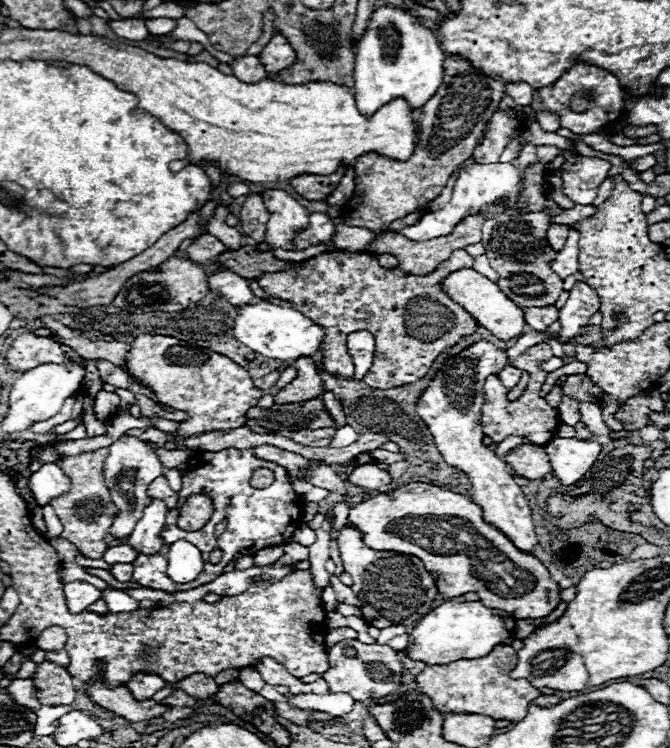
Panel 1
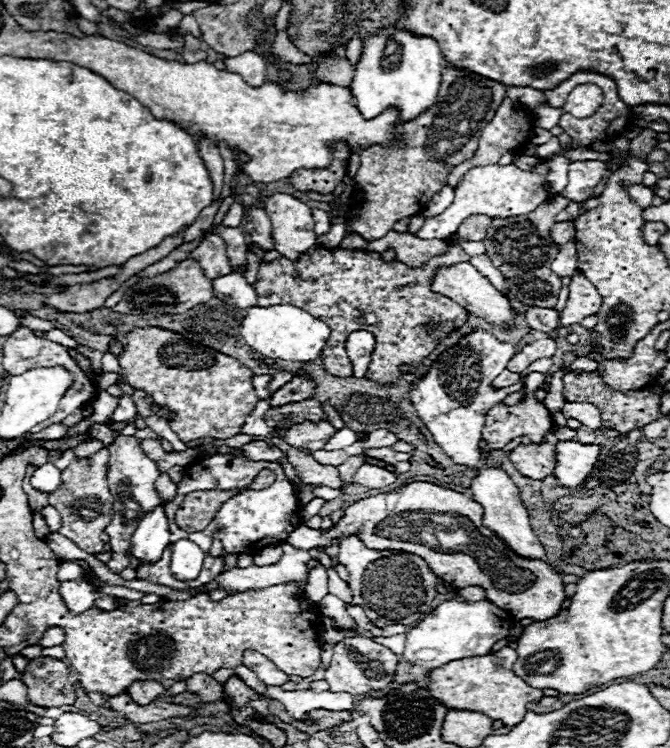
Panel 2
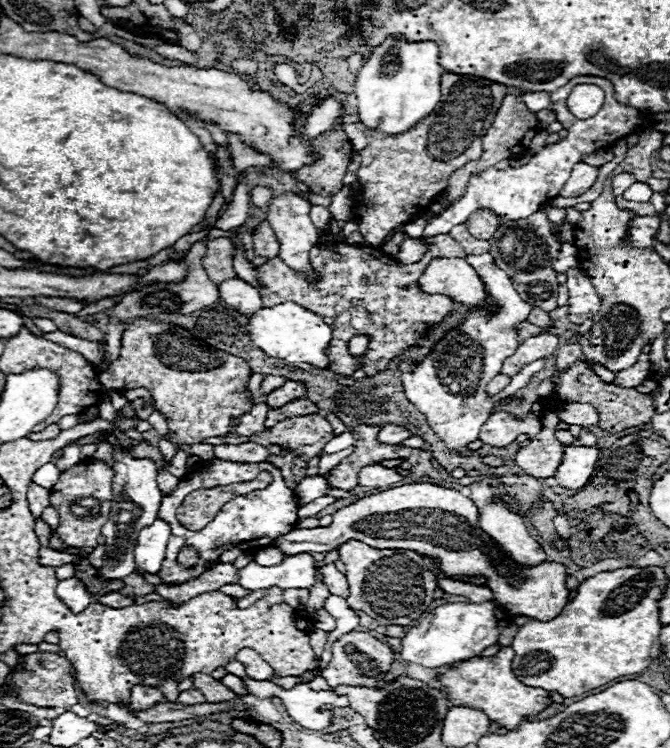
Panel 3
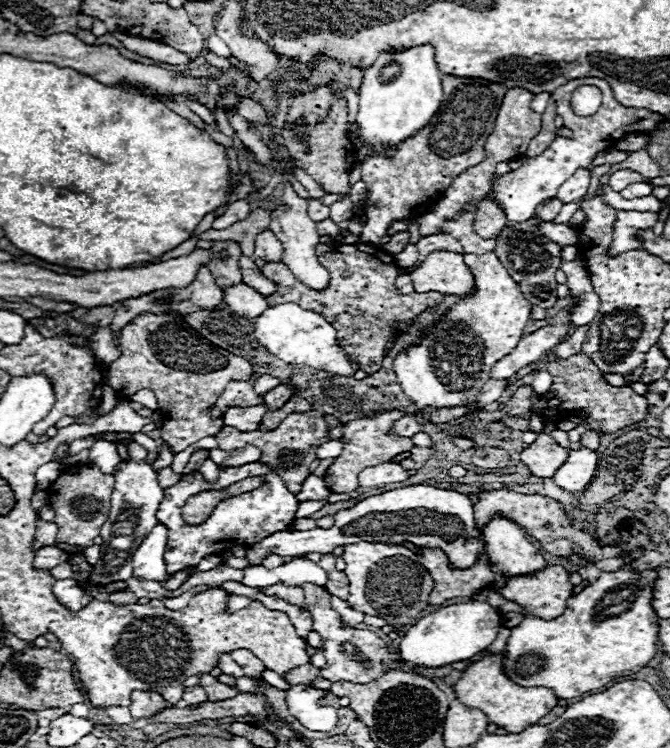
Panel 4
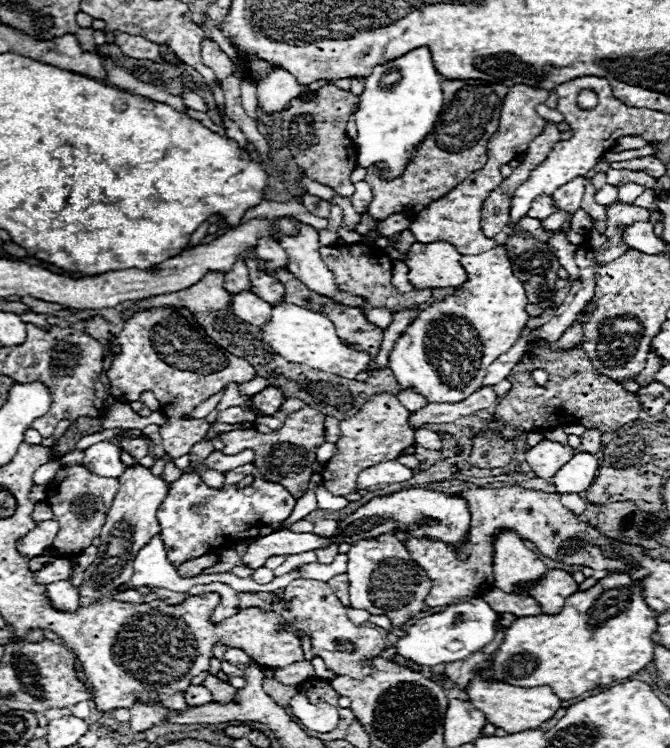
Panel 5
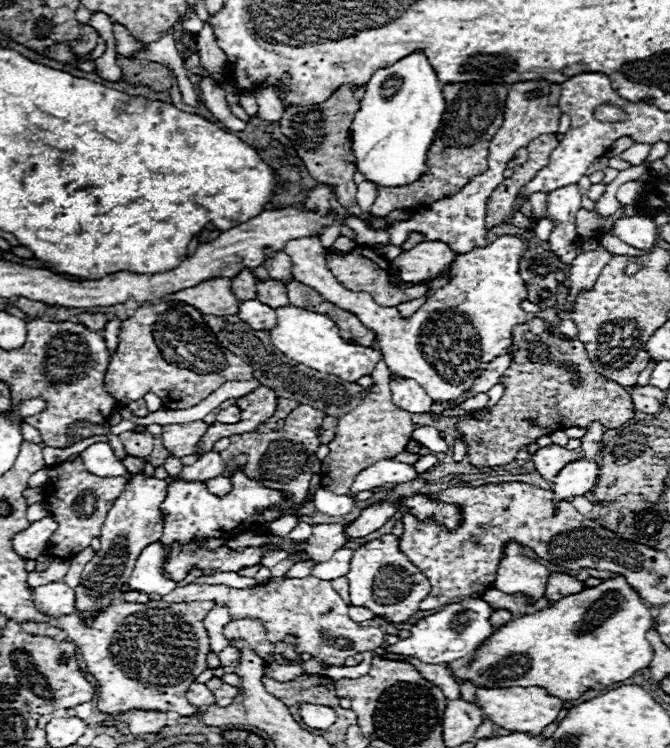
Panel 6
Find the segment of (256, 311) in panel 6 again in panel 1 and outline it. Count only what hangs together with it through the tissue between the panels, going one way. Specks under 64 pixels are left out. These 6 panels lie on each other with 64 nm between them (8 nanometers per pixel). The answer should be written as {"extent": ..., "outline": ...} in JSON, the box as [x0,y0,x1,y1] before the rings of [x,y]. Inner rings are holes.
{"extent":[208,270,254,306],"outline":[[[230,270],[210,274],[208,276],[208,286],[216,296],[224,298],[232,306],[244,306],[244,304],[252,302],[252,298],[254,298],[254,294],[248,286],[248,280],[242,278],[236,272],[230,272]]]}

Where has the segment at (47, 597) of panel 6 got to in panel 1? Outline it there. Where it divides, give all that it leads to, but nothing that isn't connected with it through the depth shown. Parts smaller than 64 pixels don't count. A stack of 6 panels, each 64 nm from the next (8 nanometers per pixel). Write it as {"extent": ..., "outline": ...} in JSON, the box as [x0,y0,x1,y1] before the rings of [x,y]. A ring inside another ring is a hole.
{"extent":[62,580,102,612],"outline":[[[76,580],[76,582],[68,582],[62,586],[64,596],[66,596],[66,604],[70,612],[84,612],[90,604],[94,604],[96,600],[100,600],[102,592],[98,588],[94,588],[92,584],[84,582],[84,580]]]}

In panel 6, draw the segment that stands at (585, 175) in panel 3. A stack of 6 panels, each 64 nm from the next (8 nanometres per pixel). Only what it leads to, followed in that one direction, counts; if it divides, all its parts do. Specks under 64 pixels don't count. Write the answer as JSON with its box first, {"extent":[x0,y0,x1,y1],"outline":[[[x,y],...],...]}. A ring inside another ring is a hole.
{"extent":[546,184,580,264],"outline":[[[576,184],[548,192],[546,218],[554,222],[554,230],[548,238],[552,252],[560,256],[564,264],[570,264],[580,254],[580,236],[576,232],[576,212],[580,210],[580,190]]]}

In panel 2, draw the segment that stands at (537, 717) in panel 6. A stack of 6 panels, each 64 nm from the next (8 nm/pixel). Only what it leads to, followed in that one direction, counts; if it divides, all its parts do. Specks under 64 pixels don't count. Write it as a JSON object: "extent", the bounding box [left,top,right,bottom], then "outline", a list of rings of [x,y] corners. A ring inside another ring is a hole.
{"extent":[428,646,544,726],"outline":[[[504,646],[502,650],[486,656],[476,656],[468,660],[456,660],[452,664],[444,664],[432,670],[428,680],[428,690],[436,700],[440,700],[448,710],[450,708],[468,708],[472,712],[484,712],[492,716],[492,720],[504,722],[504,726],[516,726],[524,714],[528,712],[530,702],[540,702],[544,696],[542,690],[528,686],[522,678],[512,672],[512,664],[516,662],[516,650]]]}

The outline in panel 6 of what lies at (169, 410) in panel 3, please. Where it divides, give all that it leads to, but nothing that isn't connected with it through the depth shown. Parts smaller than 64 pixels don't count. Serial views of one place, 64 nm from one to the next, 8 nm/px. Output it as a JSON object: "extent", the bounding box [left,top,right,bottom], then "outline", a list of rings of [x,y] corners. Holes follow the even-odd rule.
{"extent":[106,300,252,456],"outline":[[[160,300],[158,304],[146,304],[136,308],[136,312],[122,322],[120,336],[118,336],[118,348],[112,356],[112,362],[106,372],[106,392],[116,398],[120,406],[126,406],[140,396],[154,392],[164,400],[164,408],[168,410],[182,410],[196,406],[204,398],[208,398],[214,390],[218,390],[224,382],[232,380],[252,380],[252,368],[244,364],[244,360],[236,354],[232,354],[228,348],[222,348],[216,340],[214,332],[208,328],[208,324],[202,318],[202,312],[192,308],[184,302],[170,302]],[[198,420],[198,422],[188,422],[188,424],[172,424],[162,428],[162,440],[168,452],[176,456],[188,456],[188,454],[198,454],[198,442],[206,434],[208,424]]]}

